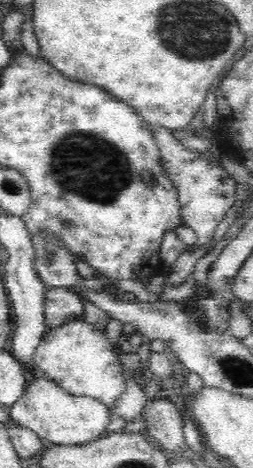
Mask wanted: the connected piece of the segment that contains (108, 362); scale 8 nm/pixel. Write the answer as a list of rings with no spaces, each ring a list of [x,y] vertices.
[[[89,322],[82,325],[74,323],[46,331],[37,345],[33,359],[36,360],[39,374],[59,384],[67,394],[97,399],[111,413],[117,413],[118,399],[128,386],[115,347],[117,345],[107,338],[105,330],[97,329]]]

